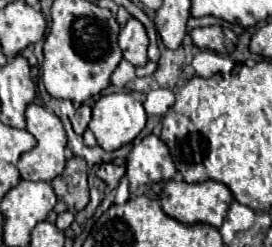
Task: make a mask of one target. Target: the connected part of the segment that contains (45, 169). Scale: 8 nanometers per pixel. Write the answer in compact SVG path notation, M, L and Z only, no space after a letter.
M30 103L26 109L26 131L32 133L36 137L36 147L22 153L22 157L18 159L18 171L22 179L30 179L30 181L52 181L54 177L58 177L64 171L64 149L66 149L66 133L64 127L60 123L60 119L42 105Z

